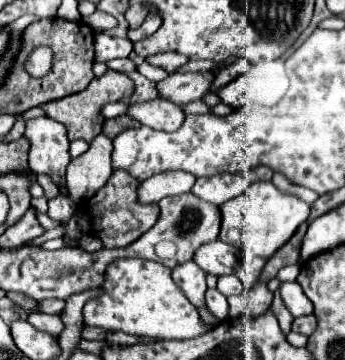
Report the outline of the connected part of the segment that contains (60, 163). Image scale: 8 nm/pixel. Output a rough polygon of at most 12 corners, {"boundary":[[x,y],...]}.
{"boundary":[[33,118],[29,168],[65,186],[71,162],[65,128]]}

